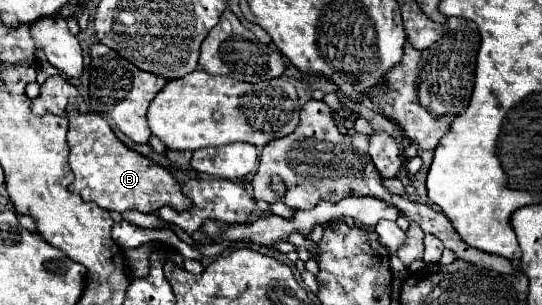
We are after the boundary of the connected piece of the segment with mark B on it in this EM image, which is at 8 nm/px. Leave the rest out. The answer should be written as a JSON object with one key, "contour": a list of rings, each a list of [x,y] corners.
{"contour":[[[69,107],[69,131],[67,143],[71,149],[69,165],[75,173],[75,181],[71,183],[71,193],[79,193],[83,201],[93,201],[101,209],[123,213],[127,209],[135,209],[141,213],[155,213],[157,209],[169,205],[175,211],[185,211],[191,207],[191,201],[181,193],[179,183],[173,175],[151,163],[147,157],[139,155],[125,147],[109,123],[93,113],[79,113],[75,107]]]}

